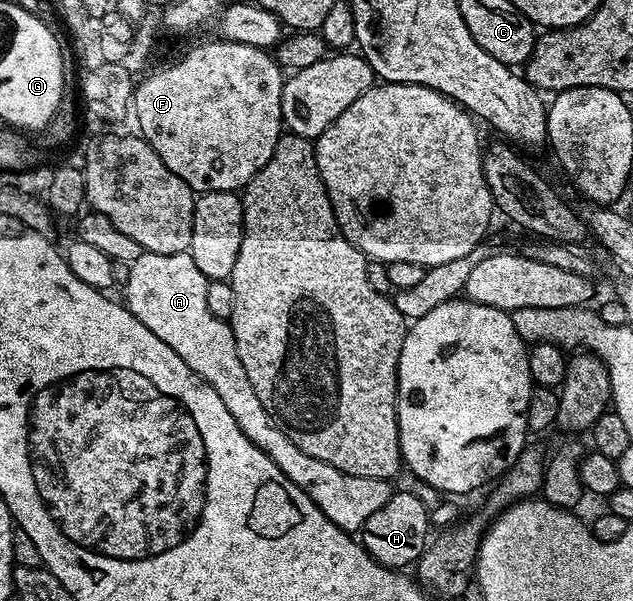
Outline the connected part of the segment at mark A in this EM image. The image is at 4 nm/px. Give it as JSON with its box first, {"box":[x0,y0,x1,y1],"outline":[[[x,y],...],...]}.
{"box":[124,251,395,534],"outline":[[[143,251],[140,259],[129,262],[131,274],[124,288],[124,304],[130,313],[156,339],[164,339],[184,363],[197,377],[201,377],[207,385],[210,385],[220,395],[224,407],[228,407],[228,415],[236,419],[236,427],[244,431],[336,527],[340,527],[345,533],[357,534],[368,523],[368,515],[380,511],[384,503],[395,492],[395,486],[387,479],[376,479],[368,475],[348,475],[332,463],[324,463],[324,459],[312,459],[312,455],[304,455],[280,427],[264,411],[264,403],[256,399],[256,391],[252,383],[248,383],[248,371],[240,363],[240,355],[236,351],[236,339],[230,330],[229,324],[223,318],[212,315],[208,311],[208,282],[206,276],[196,267],[196,263],[190,257],[189,252],[180,254],[154,254]]]}

